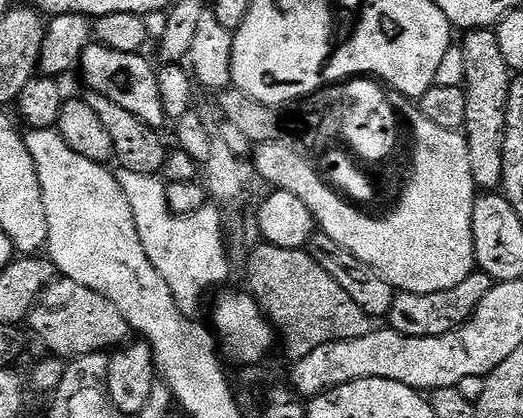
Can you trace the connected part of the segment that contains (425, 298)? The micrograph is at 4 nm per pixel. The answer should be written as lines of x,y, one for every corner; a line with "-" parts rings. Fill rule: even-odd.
473,271
469,277
462,279
458,287
450,287
450,291
434,291
433,293
397,292
394,303
386,318
387,328
393,329
403,337
433,337
446,335
459,325
465,325
478,311
478,303
490,295
494,282
490,275
481,271

